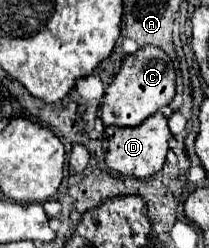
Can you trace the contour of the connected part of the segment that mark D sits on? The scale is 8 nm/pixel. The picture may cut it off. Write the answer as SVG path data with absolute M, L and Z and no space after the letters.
M157 111L155 115L151 115L151 119L145 119L145 123L137 127L105 127L105 137L109 141L109 149L105 153L105 165L121 175L143 179L151 177L163 167L169 151L171 131L167 127L165 115Z

